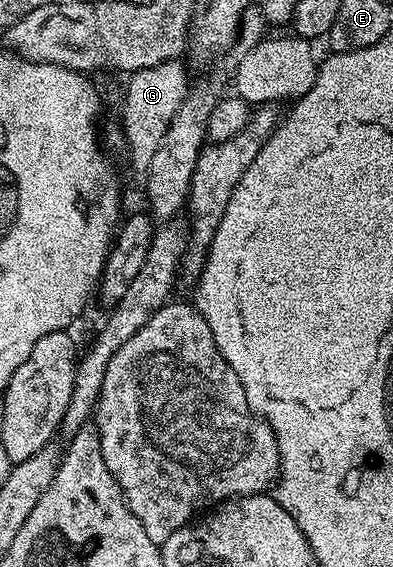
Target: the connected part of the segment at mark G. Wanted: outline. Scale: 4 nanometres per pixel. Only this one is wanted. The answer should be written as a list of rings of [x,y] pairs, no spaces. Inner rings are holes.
[[[181,59],[169,60],[158,66],[145,67],[144,70],[129,75],[126,100],[122,110],[123,137],[127,147],[130,146],[130,162],[134,178],[138,184],[145,183],[149,163],[156,154],[156,149],[163,141],[180,102],[184,100],[190,89],[190,81]]]

